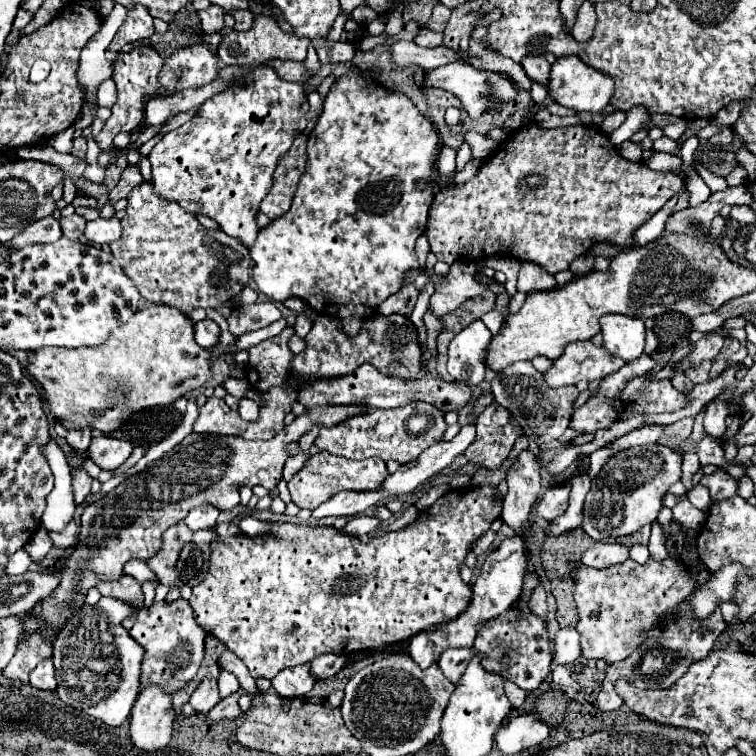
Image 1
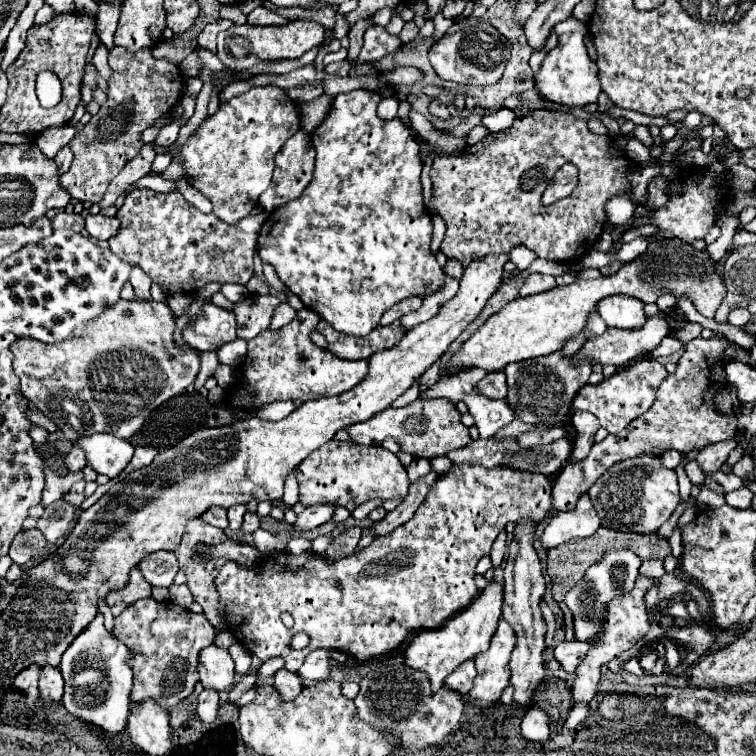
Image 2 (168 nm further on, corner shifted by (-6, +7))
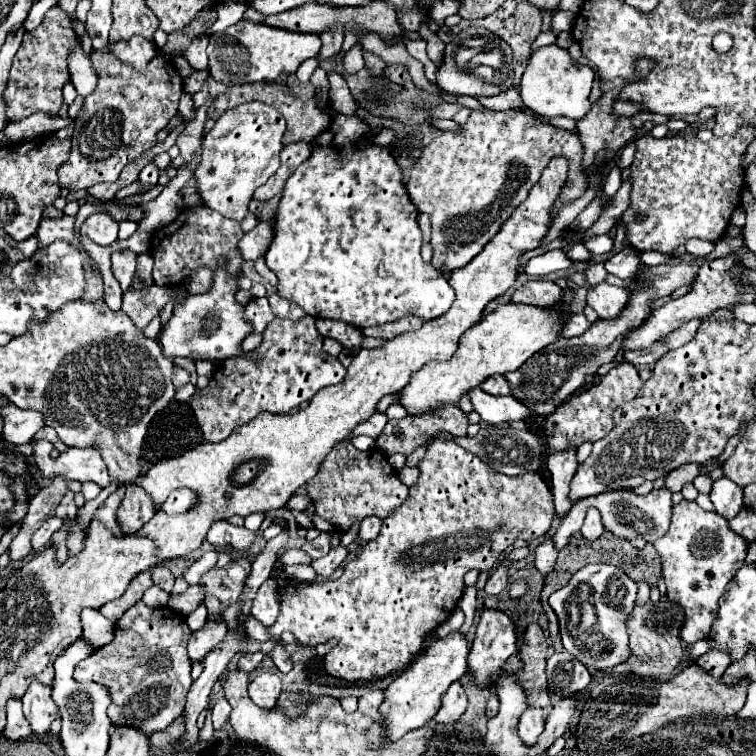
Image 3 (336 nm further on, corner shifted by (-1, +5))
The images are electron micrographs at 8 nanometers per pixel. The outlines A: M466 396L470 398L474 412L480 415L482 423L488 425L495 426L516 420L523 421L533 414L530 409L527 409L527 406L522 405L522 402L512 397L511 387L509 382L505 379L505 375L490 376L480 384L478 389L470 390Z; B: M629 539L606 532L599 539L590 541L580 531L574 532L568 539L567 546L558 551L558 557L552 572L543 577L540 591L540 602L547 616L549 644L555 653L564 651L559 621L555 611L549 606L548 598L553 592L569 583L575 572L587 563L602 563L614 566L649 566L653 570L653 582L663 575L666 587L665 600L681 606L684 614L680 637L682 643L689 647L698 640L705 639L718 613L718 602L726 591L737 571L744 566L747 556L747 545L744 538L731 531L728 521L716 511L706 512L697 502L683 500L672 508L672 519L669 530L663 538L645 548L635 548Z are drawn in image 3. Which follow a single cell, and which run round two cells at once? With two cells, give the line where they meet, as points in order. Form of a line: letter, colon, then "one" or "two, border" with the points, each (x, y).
A: two, border (479, 388), (494, 395), (510, 395)
B: two, border (653, 544), (652, 546), (658, 554), (662, 572)

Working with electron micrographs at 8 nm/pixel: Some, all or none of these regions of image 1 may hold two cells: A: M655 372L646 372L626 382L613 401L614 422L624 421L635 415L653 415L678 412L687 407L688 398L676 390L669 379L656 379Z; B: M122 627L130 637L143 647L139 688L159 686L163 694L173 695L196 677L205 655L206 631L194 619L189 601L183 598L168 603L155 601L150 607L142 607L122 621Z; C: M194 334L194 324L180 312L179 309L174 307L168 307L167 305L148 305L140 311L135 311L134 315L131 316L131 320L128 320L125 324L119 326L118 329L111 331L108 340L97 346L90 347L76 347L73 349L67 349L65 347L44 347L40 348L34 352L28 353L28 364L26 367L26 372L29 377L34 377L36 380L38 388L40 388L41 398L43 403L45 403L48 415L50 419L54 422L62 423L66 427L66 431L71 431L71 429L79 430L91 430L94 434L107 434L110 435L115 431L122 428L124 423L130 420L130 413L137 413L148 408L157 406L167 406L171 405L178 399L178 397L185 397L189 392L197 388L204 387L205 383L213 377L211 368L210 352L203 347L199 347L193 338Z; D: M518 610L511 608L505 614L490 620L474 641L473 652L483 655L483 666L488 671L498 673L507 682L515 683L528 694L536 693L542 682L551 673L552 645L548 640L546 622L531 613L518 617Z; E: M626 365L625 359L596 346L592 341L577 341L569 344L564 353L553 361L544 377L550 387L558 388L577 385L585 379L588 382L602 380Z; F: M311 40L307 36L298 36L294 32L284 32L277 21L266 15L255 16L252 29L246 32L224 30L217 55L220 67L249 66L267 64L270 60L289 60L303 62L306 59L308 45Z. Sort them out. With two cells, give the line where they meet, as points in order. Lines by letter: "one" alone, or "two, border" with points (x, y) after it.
A: one
B: one
C: one
D: one
E: one
F: one

